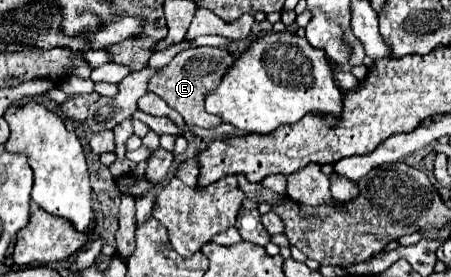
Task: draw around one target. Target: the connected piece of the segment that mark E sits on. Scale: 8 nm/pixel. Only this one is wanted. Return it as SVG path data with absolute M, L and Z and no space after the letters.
M198 46L198 48L188 48L182 50L174 56L174 60L160 68L154 78L150 78L148 82L148 92L154 92L158 96L162 96L162 100L178 110L182 114L182 118L186 120L186 124L194 124L200 128L212 128L220 124L220 118L214 118L212 114L208 114L204 110L204 100L208 90L216 90L218 82L222 82L226 70L234 64L234 56L224 50L224 48L210 48L210 46Z

